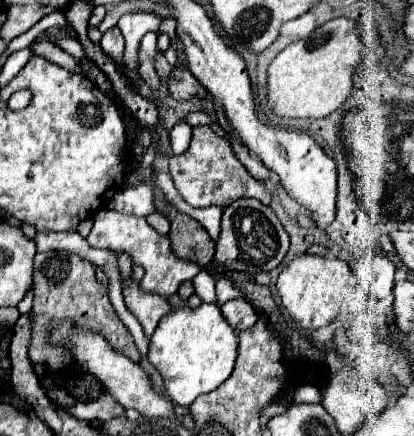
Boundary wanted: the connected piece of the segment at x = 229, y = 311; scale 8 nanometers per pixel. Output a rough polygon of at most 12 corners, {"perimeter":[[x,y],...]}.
{"perimeter":[[246,298],[222,304],[222,316],[242,332],[258,314]]}

